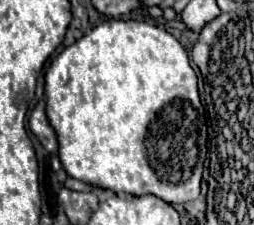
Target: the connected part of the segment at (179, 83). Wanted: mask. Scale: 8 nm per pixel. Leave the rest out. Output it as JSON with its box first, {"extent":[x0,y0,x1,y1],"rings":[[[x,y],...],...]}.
{"extent":[47,20,207,204],"rings":[[[105,20],[99,26],[95,26],[87,36],[65,48],[49,66],[47,70],[47,120],[51,128],[57,134],[57,156],[65,168],[65,172],[81,182],[87,182],[89,186],[111,190],[111,192],[125,192],[133,196],[145,196],[153,194],[167,204],[185,204],[199,196],[201,192],[201,180],[203,180],[203,168],[207,158],[207,122],[205,122],[205,110],[199,100],[197,90],[197,74],[189,64],[187,50],[165,30],[151,26],[147,22],[133,22],[133,20]]]}

